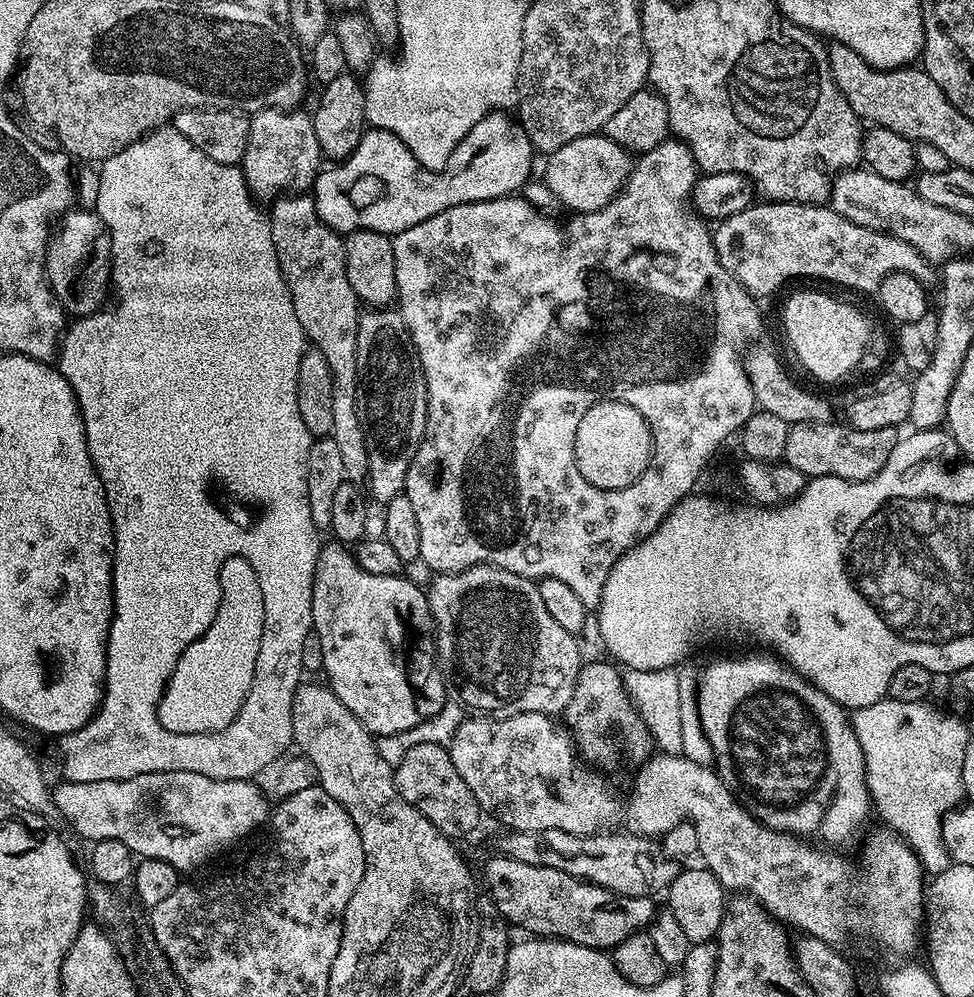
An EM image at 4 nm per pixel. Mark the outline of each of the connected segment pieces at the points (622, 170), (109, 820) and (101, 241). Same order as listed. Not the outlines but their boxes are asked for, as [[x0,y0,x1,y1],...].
[[544,133,634,214],[67,770,270,874],[44,208,112,317]]

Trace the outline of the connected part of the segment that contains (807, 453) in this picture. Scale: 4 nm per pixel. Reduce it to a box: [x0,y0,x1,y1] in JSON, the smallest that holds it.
[783,422,898,480]

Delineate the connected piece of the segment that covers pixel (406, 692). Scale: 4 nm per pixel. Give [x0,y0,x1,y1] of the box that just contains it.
[312,542,446,737]

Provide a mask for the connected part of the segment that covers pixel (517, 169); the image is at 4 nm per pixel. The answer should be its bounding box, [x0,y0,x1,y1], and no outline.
[312,110,534,236]

